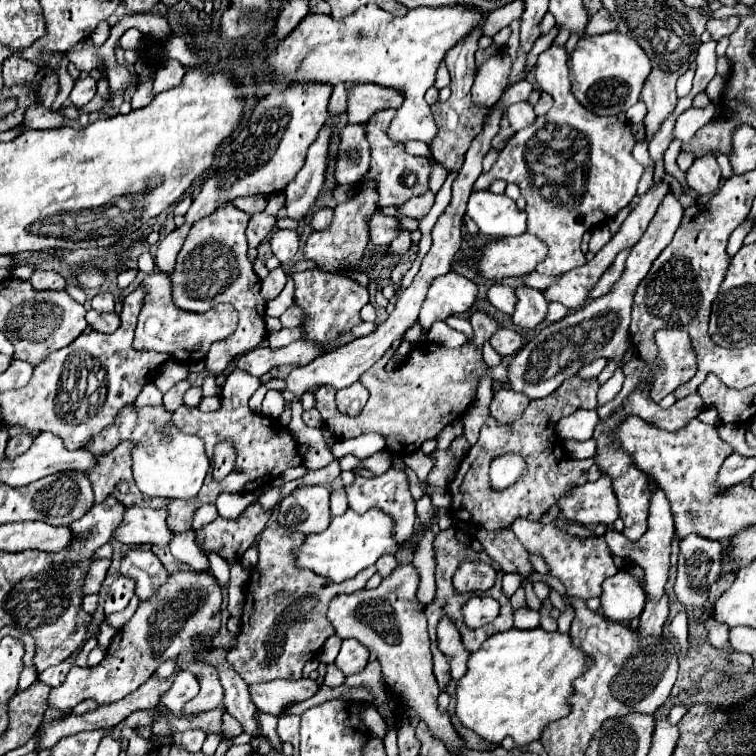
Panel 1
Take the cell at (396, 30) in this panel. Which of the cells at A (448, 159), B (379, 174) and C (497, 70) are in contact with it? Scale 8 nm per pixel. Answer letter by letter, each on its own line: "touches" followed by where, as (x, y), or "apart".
A: touches (460, 40)
B: touches (389, 128)
C: apart

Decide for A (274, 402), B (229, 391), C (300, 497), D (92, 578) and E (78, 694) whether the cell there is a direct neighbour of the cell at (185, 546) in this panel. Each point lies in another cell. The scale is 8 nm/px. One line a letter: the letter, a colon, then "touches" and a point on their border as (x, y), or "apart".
A: apart
B: touches (182, 531)
C: apart
D: apart
E: touches (201, 570)

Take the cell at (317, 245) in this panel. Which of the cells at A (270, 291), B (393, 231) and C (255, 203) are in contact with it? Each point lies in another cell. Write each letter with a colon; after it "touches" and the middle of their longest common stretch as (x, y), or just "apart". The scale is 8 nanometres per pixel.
A: apart
B: touches (368, 226)
C: apart

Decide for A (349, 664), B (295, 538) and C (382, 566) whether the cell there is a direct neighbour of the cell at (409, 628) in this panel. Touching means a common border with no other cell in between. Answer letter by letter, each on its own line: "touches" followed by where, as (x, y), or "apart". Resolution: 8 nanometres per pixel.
A: touches (358, 642)
B: touches (329, 604)
C: touches (390, 573)

